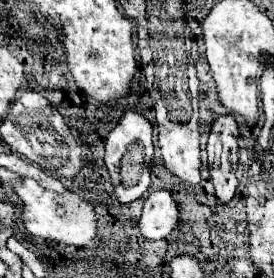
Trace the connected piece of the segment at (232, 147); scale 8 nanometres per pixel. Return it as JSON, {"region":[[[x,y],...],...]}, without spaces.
{"region":[[[231,113],[221,115],[217,121],[211,123],[207,155],[215,195],[219,201],[227,203],[235,195],[235,187],[239,183],[239,127]]]}

